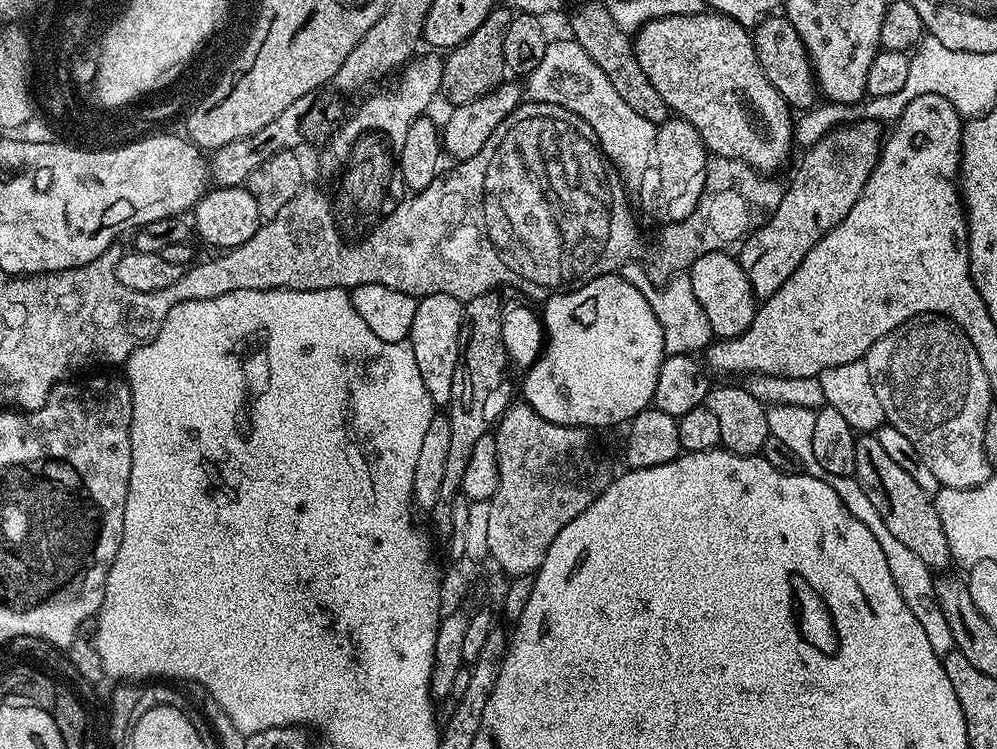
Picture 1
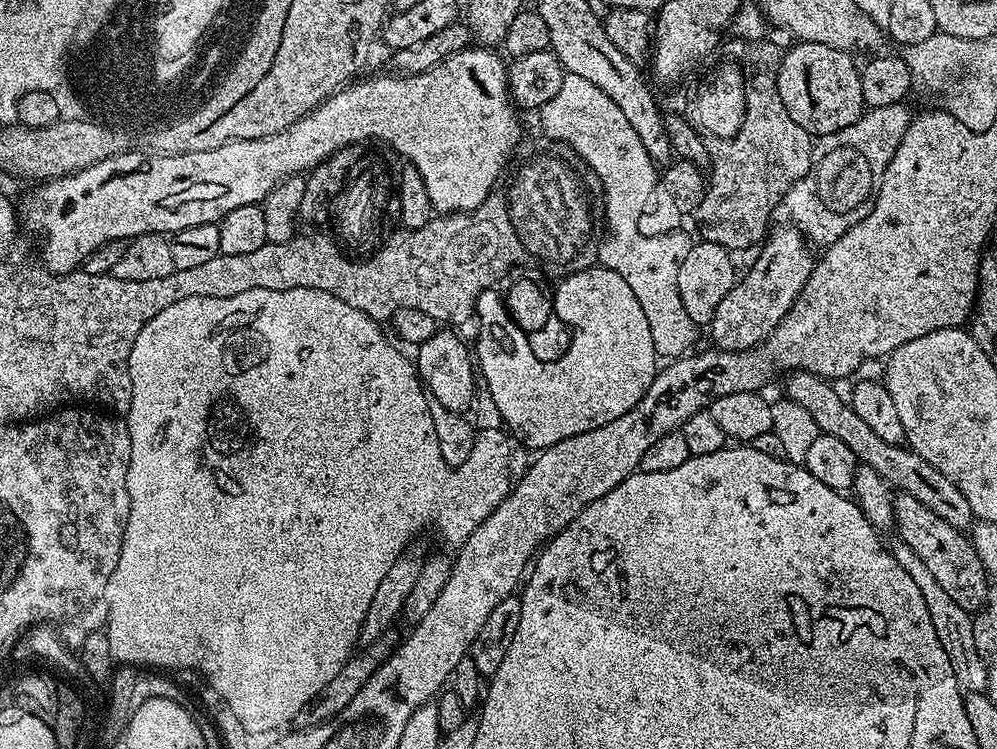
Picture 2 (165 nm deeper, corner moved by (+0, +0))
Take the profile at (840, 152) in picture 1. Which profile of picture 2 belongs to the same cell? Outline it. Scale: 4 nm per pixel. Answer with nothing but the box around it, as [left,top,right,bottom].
[710,227,814,352]

